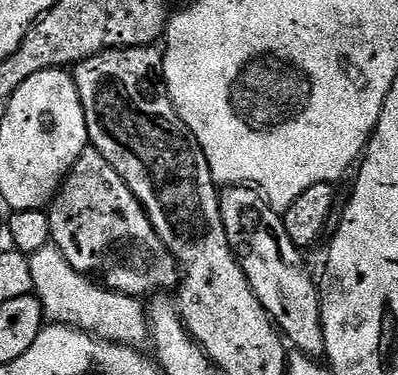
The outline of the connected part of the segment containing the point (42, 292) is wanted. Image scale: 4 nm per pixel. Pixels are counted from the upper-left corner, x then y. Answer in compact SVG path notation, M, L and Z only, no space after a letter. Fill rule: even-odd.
M48 243L28 259L33 289L43 305L44 317L50 323L73 326L104 338L106 342L118 342L120 346L139 348L143 341L148 341L148 311L140 299L132 298L130 294L118 294L86 274L76 272L54 243Z

